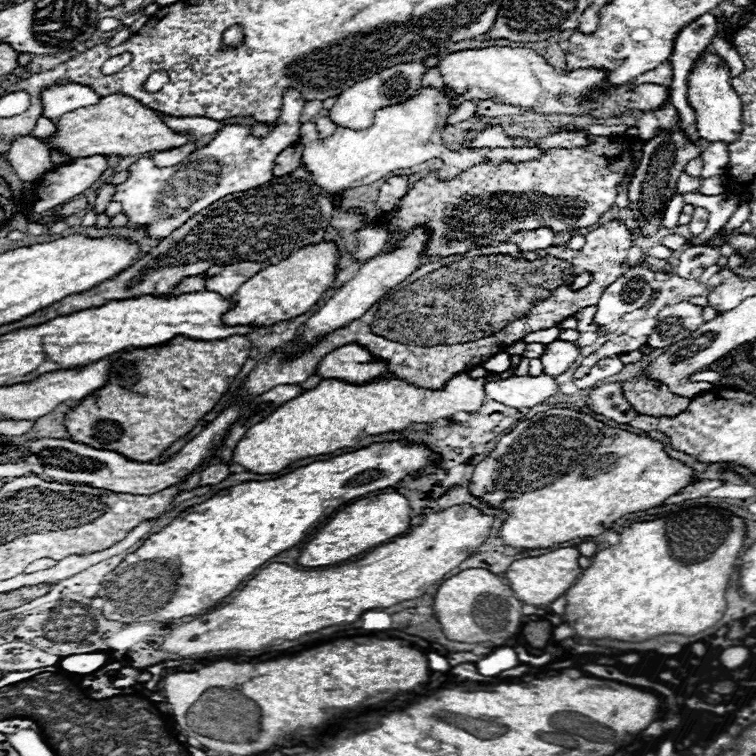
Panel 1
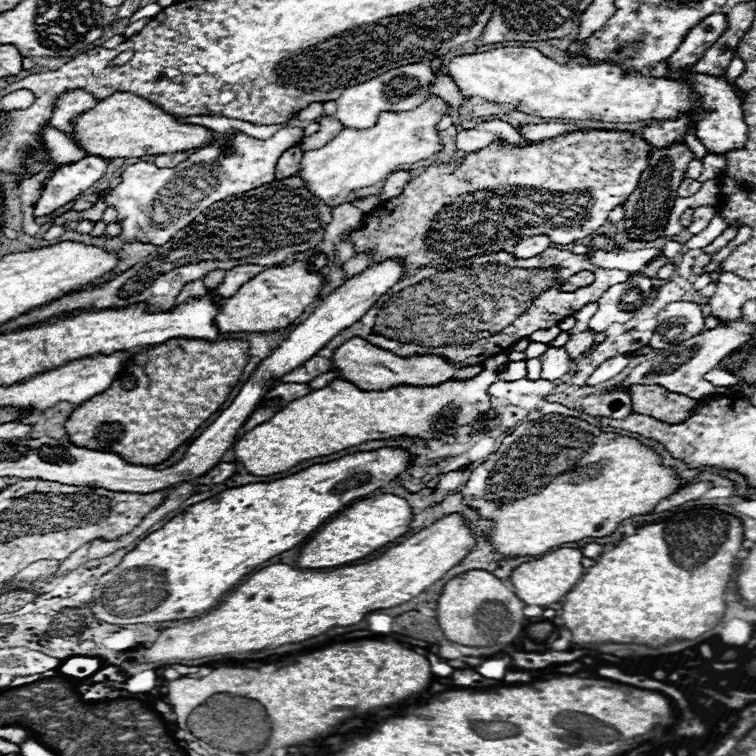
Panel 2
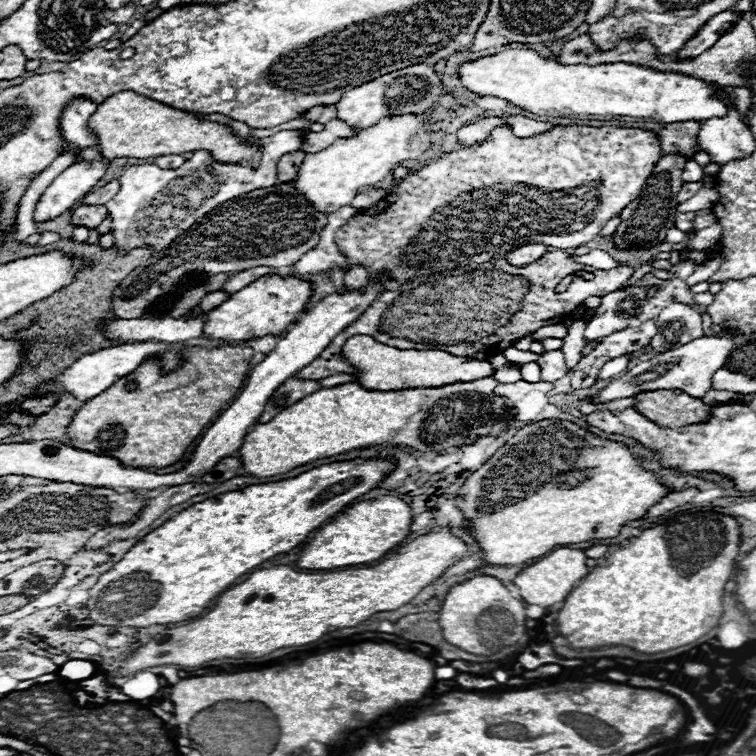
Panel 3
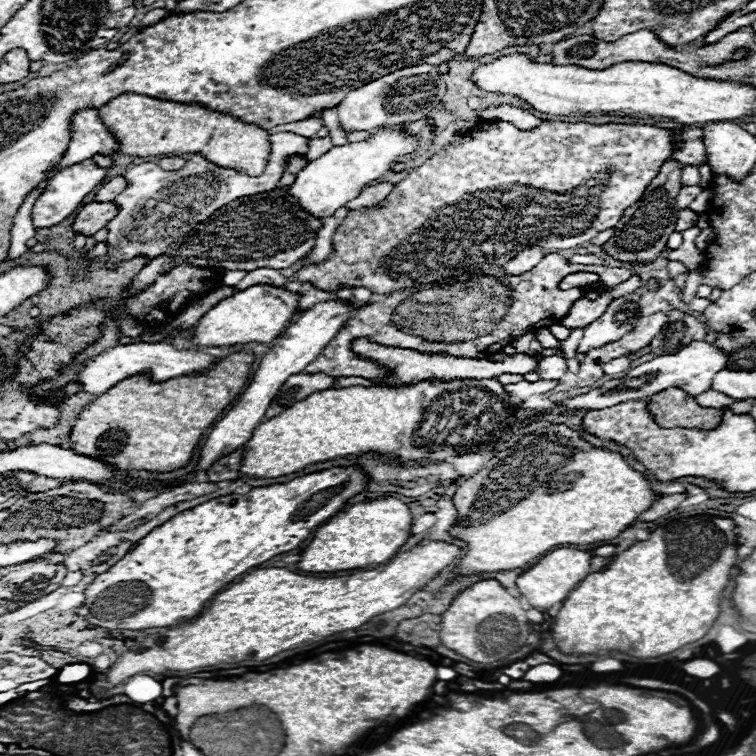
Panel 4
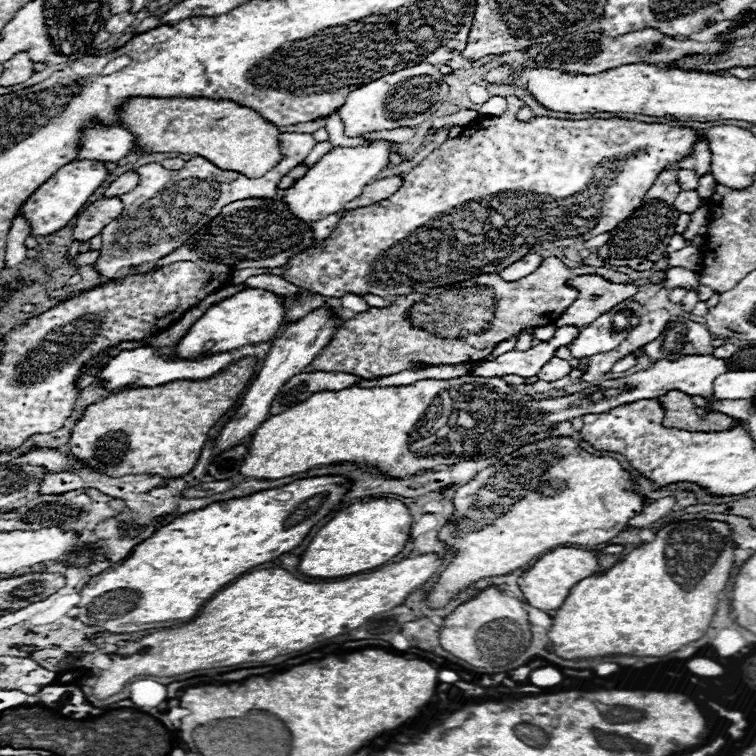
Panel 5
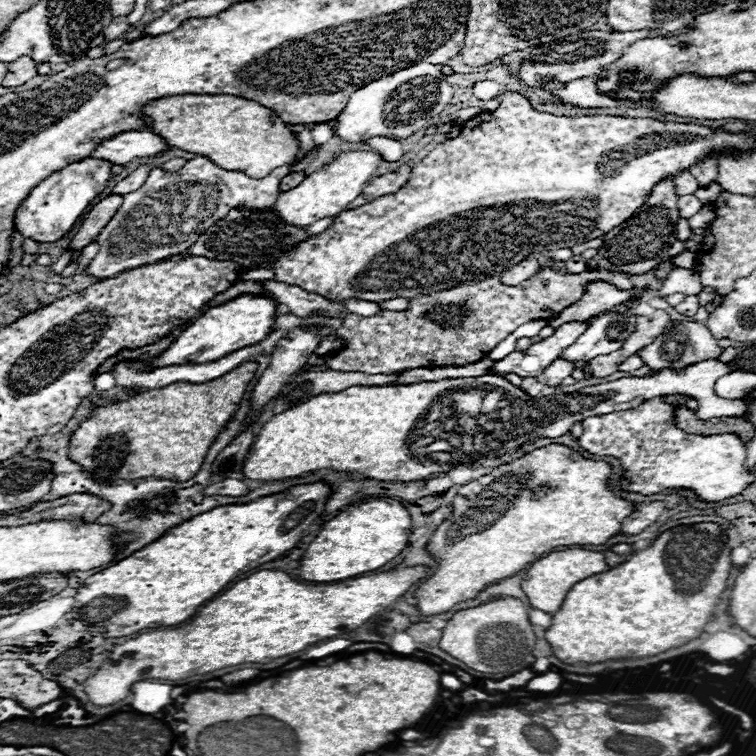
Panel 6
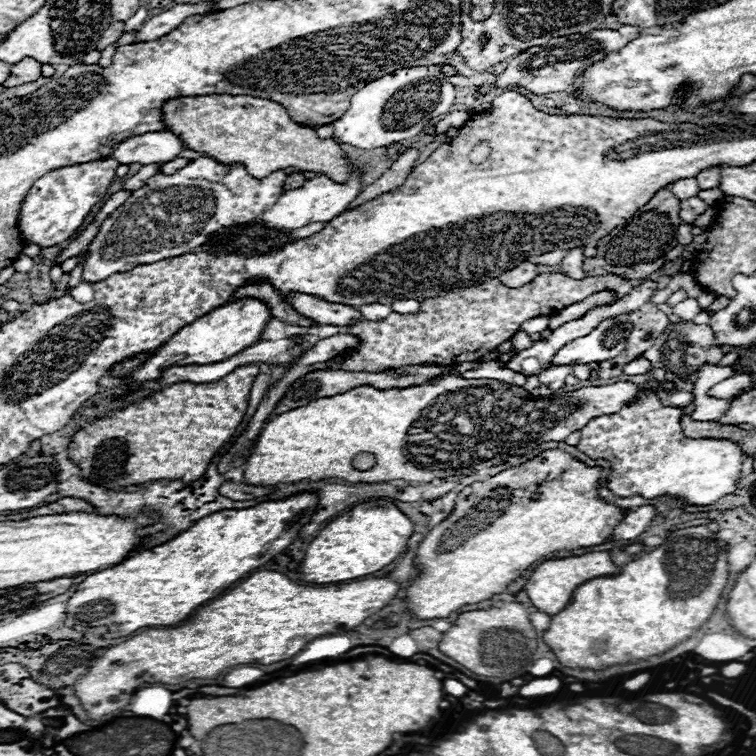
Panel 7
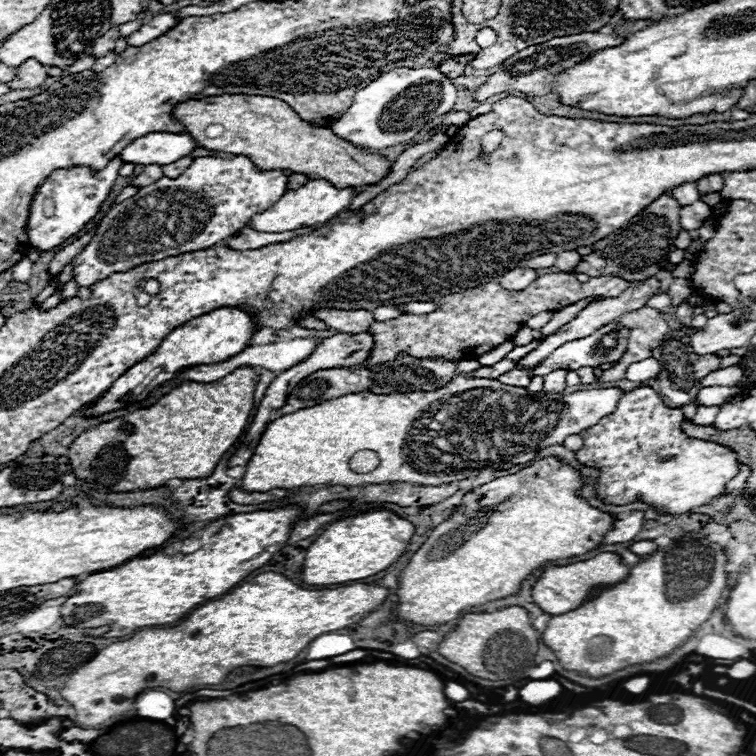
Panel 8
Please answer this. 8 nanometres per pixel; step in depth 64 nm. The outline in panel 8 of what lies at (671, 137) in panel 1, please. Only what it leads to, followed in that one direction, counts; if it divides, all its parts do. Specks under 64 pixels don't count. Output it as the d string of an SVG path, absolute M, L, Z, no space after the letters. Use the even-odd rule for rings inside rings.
M662 194L650 206L646 206L640 214L636 214L628 224L614 230L610 236L598 240L594 244L594 252L582 256L576 272L584 272L588 276L620 276L628 282L640 282L654 276L658 270L666 268L668 254L676 248L674 240L680 232L680 204L670 196Z

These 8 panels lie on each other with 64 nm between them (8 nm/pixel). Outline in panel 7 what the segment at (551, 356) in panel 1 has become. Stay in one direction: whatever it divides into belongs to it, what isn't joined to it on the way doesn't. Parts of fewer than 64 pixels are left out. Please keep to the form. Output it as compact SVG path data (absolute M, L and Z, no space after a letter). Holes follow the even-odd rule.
M552 366L548 370L544 370L542 374L538 374L540 382L546 384L552 390L560 390L564 386L564 378L572 372L572 366Z

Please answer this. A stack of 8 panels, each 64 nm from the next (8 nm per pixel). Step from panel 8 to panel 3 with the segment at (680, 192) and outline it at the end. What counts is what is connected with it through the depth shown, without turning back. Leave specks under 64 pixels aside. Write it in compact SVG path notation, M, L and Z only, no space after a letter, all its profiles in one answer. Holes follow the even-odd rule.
M688 160L686 168L684 168L684 174L682 174L682 180L684 182L696 182L696 180L702 180L702 176L704 176L702 166L696 164L694 160Z

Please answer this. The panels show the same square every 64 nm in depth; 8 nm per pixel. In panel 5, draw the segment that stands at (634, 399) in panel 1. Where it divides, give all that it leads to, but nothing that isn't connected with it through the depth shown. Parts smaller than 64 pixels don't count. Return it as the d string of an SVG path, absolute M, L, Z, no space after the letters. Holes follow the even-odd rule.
M672 390L658 398L658 402L664 406L664 426L666 428L682 428L692 432L716 432L732 428L734 418L726 414L706 412L704 408L696 408L692 398L688 394L682 394L680 390Z

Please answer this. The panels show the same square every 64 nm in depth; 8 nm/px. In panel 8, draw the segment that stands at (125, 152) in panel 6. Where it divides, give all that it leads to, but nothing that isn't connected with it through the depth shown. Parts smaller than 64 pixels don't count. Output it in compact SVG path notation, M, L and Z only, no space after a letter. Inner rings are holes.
M152 132L144 138L136 138L136 142L128 144L118 156L122 162L132 164L172 164L184 156L188 156L196 148L194 140L188 134L172 134L172 132Z

